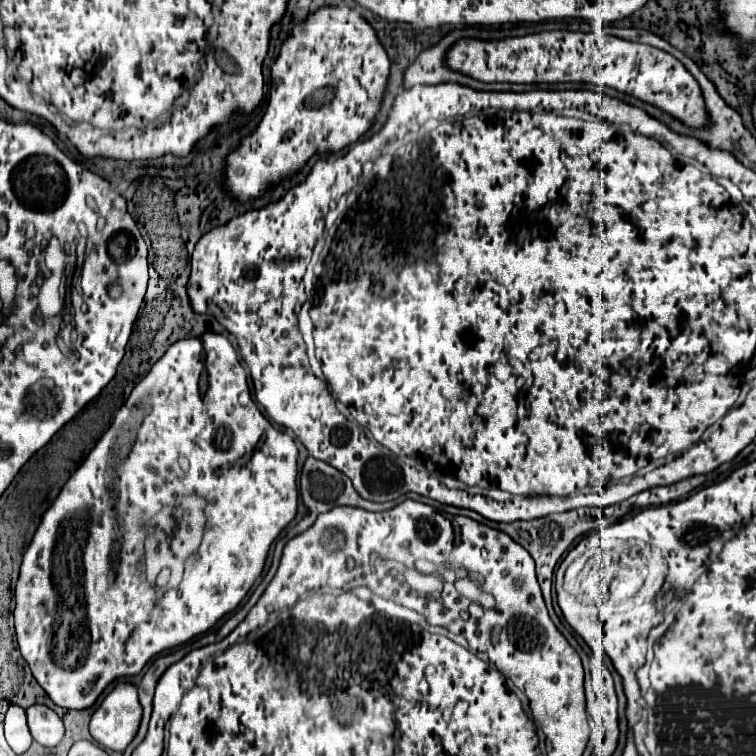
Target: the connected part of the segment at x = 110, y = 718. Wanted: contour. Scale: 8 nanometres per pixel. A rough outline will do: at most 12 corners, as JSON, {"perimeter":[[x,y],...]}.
{"perimeter":[[120,682],[92,714],[102,748],[124,752],[140,720],[138,688]]}

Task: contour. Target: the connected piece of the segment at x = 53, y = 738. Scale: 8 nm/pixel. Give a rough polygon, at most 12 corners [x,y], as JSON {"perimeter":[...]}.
{"perimeter":[[44,704],[28,710],[28,728],[42,746],[64,736],[62,718]]}

